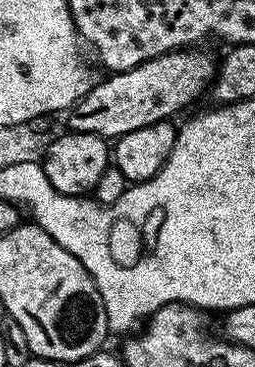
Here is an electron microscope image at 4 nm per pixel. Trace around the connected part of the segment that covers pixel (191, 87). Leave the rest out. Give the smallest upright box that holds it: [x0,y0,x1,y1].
[67,49,217,141]

